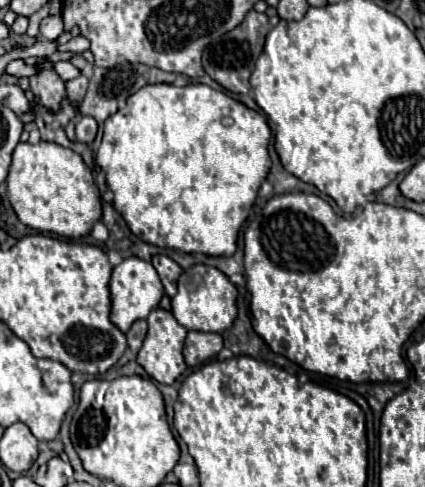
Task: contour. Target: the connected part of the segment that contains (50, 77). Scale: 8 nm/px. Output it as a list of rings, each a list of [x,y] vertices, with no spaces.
[[[44,61],[42,71],[30,77],[30,91],[46,111],[58,113],[62,109],[62,97],[66,95],[64,81],[52,71],[50,61]]]

